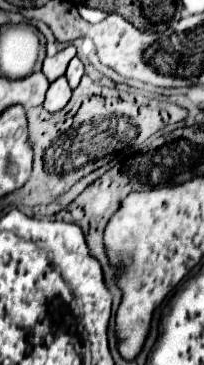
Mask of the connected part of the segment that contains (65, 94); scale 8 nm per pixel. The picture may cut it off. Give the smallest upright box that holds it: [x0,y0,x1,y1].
[43,77,71,113]

